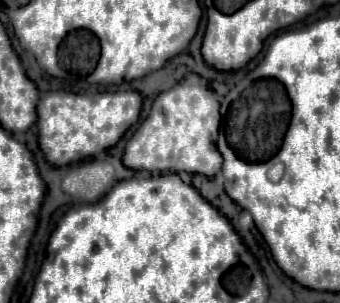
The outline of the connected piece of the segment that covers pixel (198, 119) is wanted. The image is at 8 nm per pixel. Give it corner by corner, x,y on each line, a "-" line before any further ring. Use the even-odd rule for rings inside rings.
188,74
178,86
162,92
150,110
150,116
142,122
142,126
128,140
122,162
126,168
136,172
188,172
200,176
216,176
222,166
222,156
214,148
214,140
218,138
220,112
218,100
208,86
200,84
202,80
196,74
-
220,164
220,166
218,166

